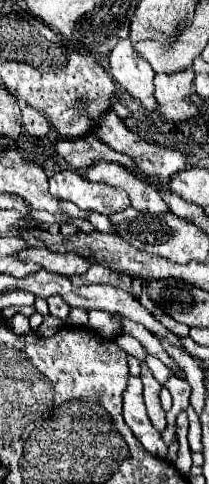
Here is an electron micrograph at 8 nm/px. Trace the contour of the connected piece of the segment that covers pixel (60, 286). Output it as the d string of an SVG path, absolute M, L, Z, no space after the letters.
M44 269L35 273L35 285L37 287L37 294L35 294L36 297L47 299L50 296L60 294L60 296L62 296L62 298L72 306L72 308L84 308L84 310L88 310L88 312L90 312L90 310L106 310L106 312L112 312L112 314L124 316L124 318L128 318L128 320L132 320L132 322L142 324L142 326L144 326L146 330L150 330L152 334L156 334L156 336L160 336L160 338L168 340L172 346L176 346L176 348L184 350L184 346L182 346L180 338L178 338L178 336L174 336L170 330L162 328L162 324L158 324L158 322L154 320L154 316L150 316L150 312L146 312L146 308L144 308L144 306L142 306L134 296L130 296L130 294L128 294L126 290L122 290L122 288L114 288L114 286L98 286L98 284L74 286L74 284L70 282L70 278L64 278L64 276L52 274Z

